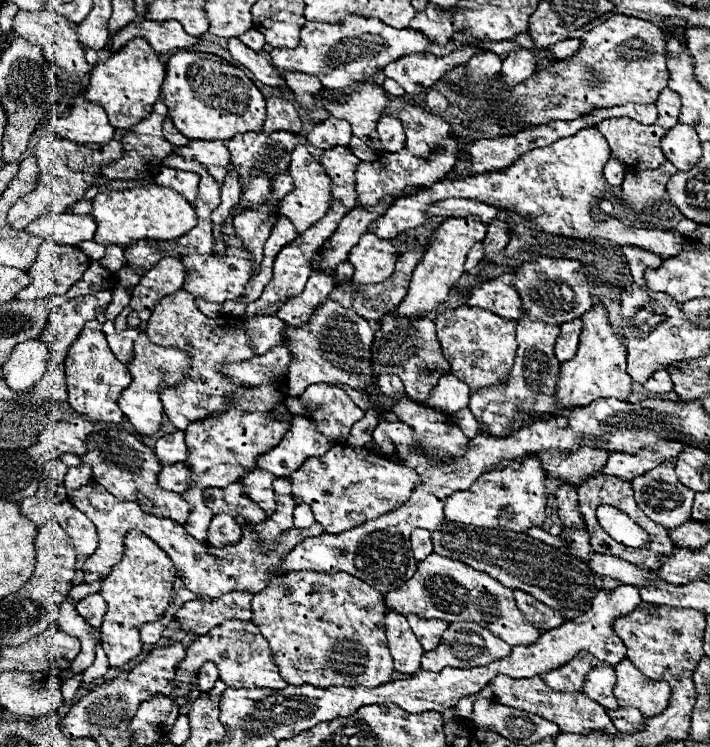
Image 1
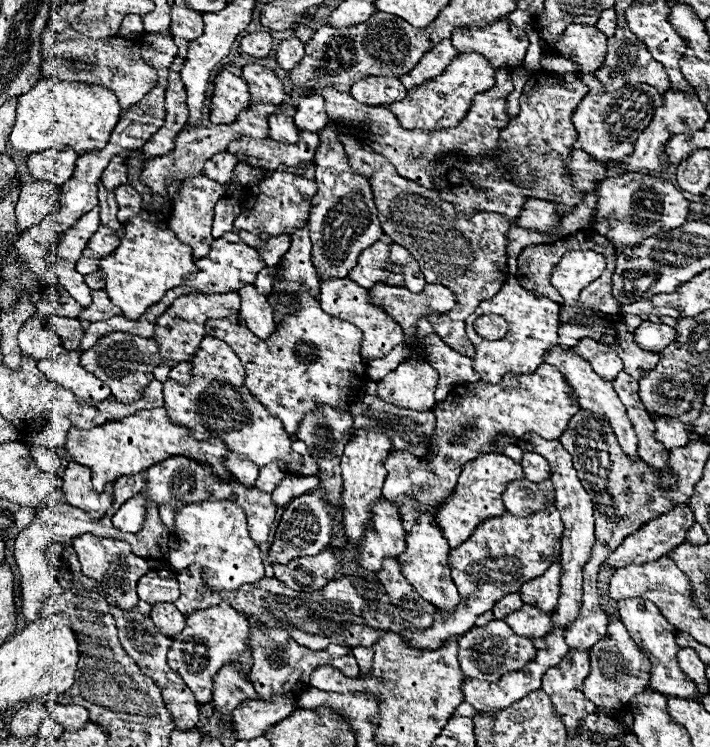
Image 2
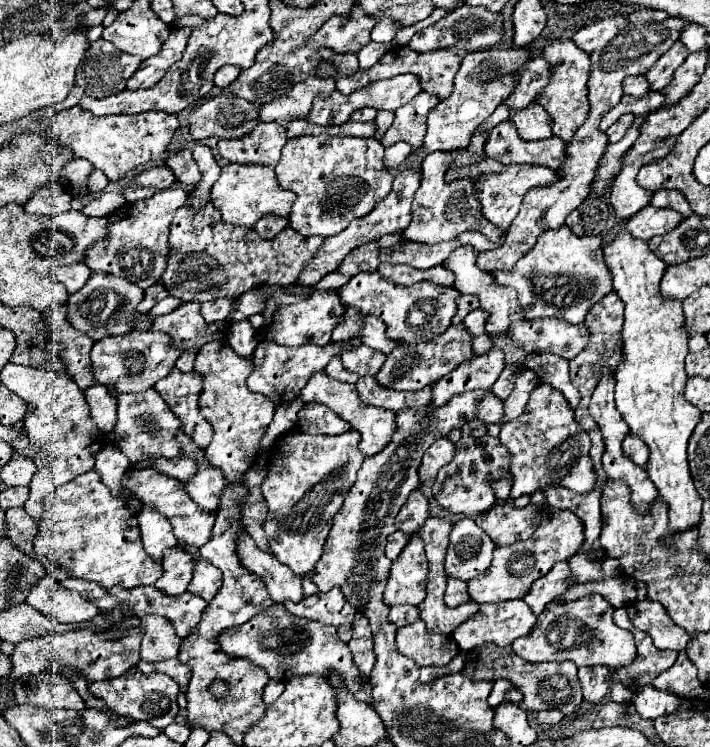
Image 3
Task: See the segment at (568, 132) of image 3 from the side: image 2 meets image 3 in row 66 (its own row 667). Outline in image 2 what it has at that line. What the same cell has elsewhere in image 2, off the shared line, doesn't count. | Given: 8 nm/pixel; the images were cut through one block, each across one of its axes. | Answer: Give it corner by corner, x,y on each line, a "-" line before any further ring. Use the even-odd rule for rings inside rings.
572,648
560,664
548,668
542,678
542,690
550,696
554,708
568,730
578,730
580,718
596,710
594,702
582,694
582,684
590,674
590,652

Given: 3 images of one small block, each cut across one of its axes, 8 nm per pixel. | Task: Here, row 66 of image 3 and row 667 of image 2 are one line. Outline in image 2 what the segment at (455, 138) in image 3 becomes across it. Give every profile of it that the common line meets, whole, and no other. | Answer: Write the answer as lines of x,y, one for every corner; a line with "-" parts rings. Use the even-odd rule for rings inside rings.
492,620
490,624
482,626
482,628
476,628
476,626
470,628
470,632
466,632
464,636
458,638
458,648
460,648
458,662
460,662
460,670
464,672
464,676
488,680
488,682
498,682
502,678
502,674
520,670
536,656
536,648
532,646
530,638
516,636
504,624
504,620

